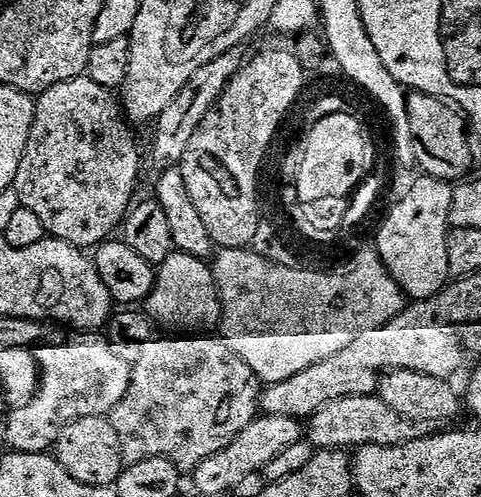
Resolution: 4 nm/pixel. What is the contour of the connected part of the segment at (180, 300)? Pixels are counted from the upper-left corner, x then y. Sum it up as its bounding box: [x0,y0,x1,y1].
[146,253,222,332]

